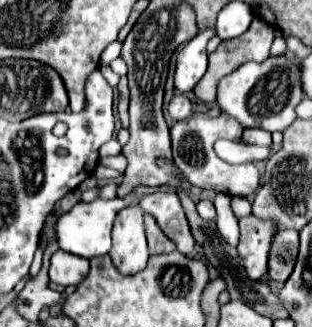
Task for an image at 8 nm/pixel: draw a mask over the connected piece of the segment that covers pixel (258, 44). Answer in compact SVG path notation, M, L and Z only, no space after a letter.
M254 18L252 26L240 36L240 38L232 38L228 42L222 42L214 54L210 54L210 62L208 62L208 70L204 74L204 78L200 78L200 82L194 86L194 94L198 100L202 100L204 104L214 104L216 102L216 86L220 82L220 78L224 78L226 74L230 74L232 70L236 70L238 66L242 66L244 62L264 62L270 56L270 46L274 40L274 30L272 26L268 26L264 20Z

